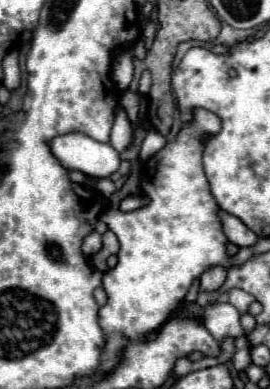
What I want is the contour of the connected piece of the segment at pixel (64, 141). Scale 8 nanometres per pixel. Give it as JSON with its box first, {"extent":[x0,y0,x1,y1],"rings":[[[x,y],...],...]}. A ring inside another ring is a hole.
{"extent":[50,133,120,177],"rings":[[[82,133],[60,135],[50,141],[56,159],[70,171],[82,171],[90,177],[110,177],[120,167],[120,153],[110,143],[94,141]]]}

